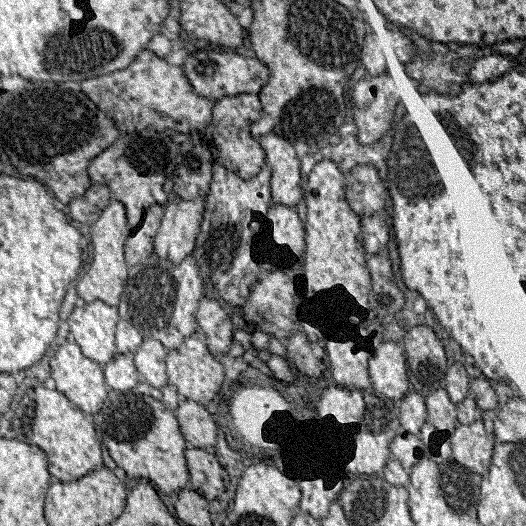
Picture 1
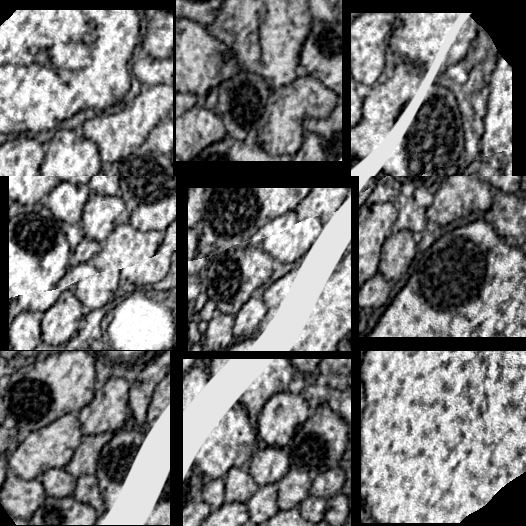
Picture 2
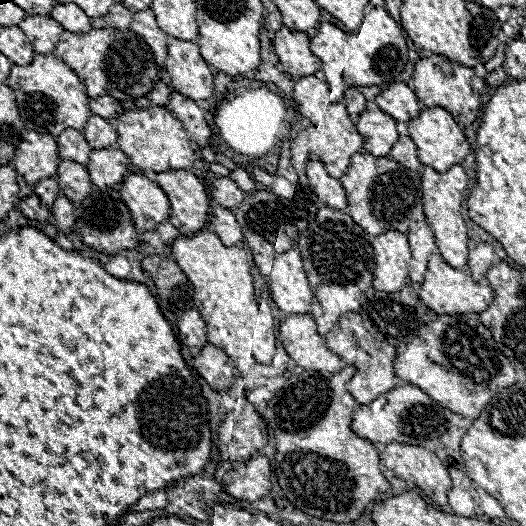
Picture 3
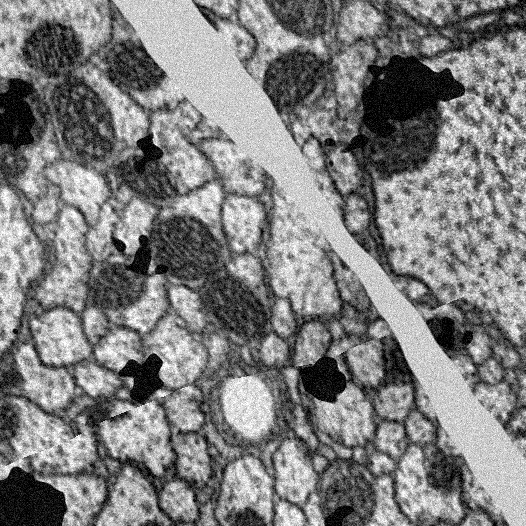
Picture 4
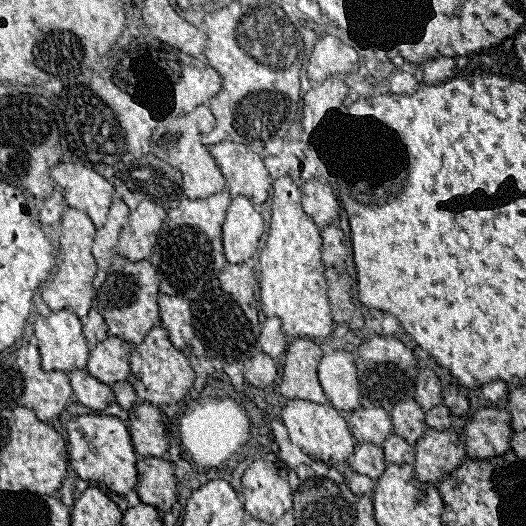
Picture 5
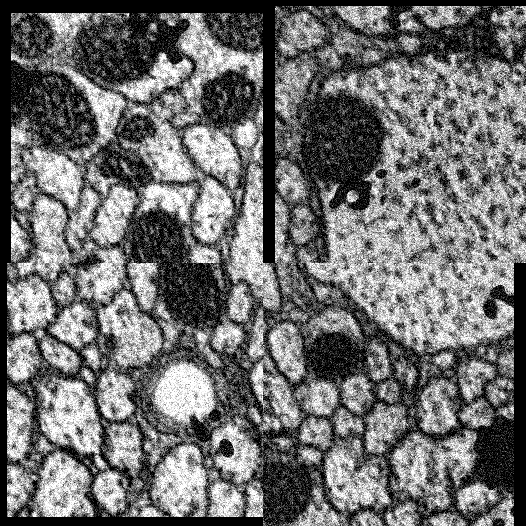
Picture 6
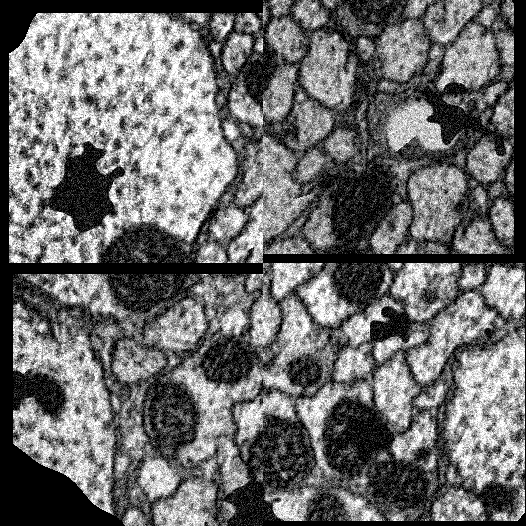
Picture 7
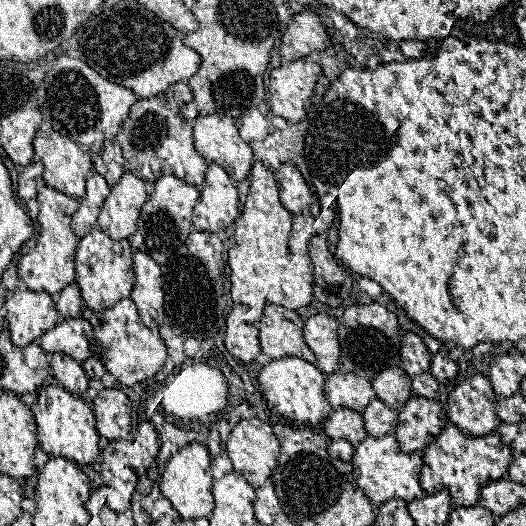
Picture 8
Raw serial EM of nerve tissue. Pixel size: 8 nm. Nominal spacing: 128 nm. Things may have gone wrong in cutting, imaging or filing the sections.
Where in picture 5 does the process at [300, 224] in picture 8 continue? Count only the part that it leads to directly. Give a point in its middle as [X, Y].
[335, 254]

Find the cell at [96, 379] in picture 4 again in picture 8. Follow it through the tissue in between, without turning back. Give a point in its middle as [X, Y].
[70, 373]

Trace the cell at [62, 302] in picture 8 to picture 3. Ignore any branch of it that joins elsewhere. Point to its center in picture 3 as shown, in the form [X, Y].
[404, 151]

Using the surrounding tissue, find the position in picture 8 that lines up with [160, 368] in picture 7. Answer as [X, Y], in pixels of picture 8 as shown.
[288, 46]

